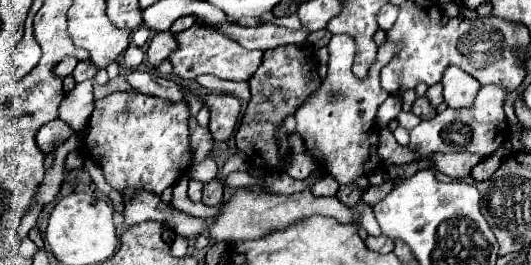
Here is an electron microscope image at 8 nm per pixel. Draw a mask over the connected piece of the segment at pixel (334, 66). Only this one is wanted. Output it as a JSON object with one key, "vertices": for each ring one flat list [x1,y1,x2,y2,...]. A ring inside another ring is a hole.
{"vertices":[[332,36,328,44,328,76,320,90,314,92,296,112,298,132,304,138,308,154,316,156,322,168,326,168,340,184,352,184,358,176,370,174,380,164,380,158,374,158,372,154,372,150,378,146,374,118,380,104,388,98,388,92,380,86,380,73,398,52,392,42,381,45,368,76,362,80,352,74,352,60,356,52,354,46,356,44,350,36]]}

